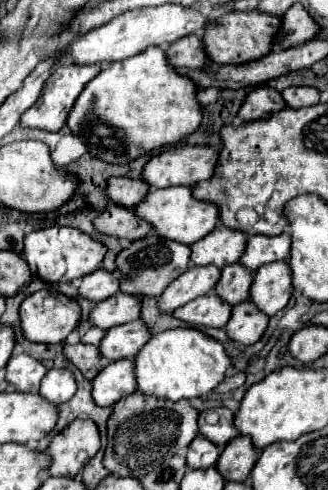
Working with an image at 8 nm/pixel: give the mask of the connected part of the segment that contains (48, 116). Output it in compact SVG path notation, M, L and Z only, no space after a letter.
M61 63L57 69L55 69L55 73L53 73L53 77L49 77L47 79L47 83L45 83L45 87L43 87L43 103L35 103L23 117L21 117L21 127L35 127L35 129L47 129L47 131L51 131L51 133L57 133L61 127L63 127L63 123L65 123L65 119L67 119L67 115L69 115L69 111L71 111L71 105L77 101L77 97L81 95L81 91L83 91L83 87L95 77L95 73L99 73L103 69L103 65L67 65L67 63Z

